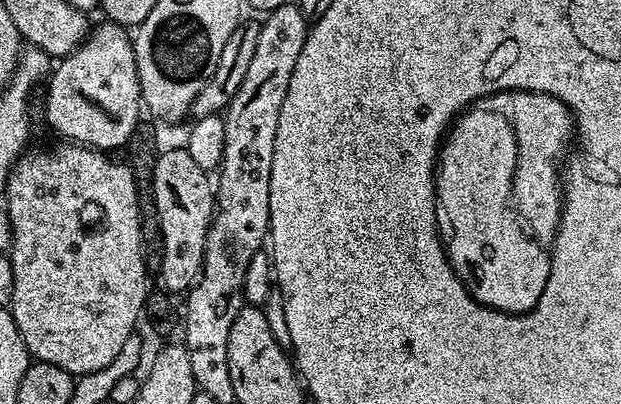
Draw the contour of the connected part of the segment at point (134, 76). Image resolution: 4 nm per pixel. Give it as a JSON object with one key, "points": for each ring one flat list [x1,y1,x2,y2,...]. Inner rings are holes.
{"points":[[102,22,98,29,96,27,89,33,84,41,73,52,61,57,57,61,56,67,51,71,48,77,48,85,50,89,46,92,46,120,59,132,59,137,65,138,67,141,76,144,85,144,88,148,95,150,111,150,110,148,118,148,129,145,130,135,138,129,140,117,138,111,143,111,142,91,140,90,140,82,138,81,138,71,136,70,136,58,134,57,134,42,131,33,127,31,121,24,113,22]]}

